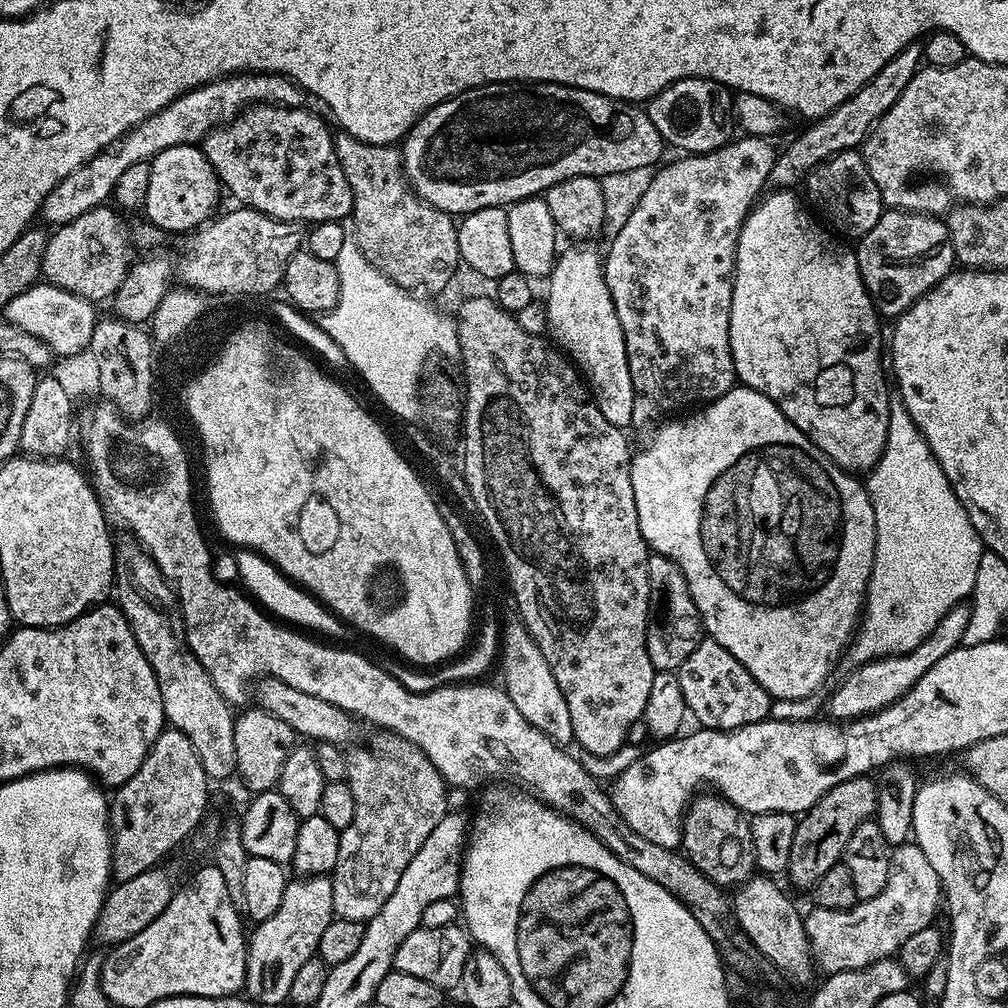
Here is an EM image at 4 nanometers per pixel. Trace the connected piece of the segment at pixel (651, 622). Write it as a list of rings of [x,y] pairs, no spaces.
[[[649,555],[646,574],[650,578],[646,650],[657,672],[676,672],[682,662],[694,654],[701,640],[705,639],[704,623],[700,620],[700,611],[690,594],[690,586],[673,560],[665,556]]]

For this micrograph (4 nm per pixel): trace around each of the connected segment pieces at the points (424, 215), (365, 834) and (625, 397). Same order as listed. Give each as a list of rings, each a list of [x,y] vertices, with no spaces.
[[[347,134],[337,135],[335,141],[340,165],[352,191],[350,232],[362,250],[366,262],[373,264],[386,278],[390,278],[390,282],[408,292],[429,294],[428,292],[442,291],[451,282],[456,267],[459,269],[462,264],[456,233],[457,221],[447,212],[427,204],[409,186],[408,179],[404,177],[404,157],[399,147],[362,142]]]
[[[381,731],[376,735],[380,736],[373,738],[372,752],[349,751],[346,756],[348,761],[346,783],[350,786],[350,794],[354,794],[354,822],[350,822],[350,826],[340,829],[338,862],[332,867],[330,873],[332,889],[334,890],[334,913],[341,920],[366,922],[370,918],[374,918],[374,914],[378,914],[378,910],[382,910],[382,902],[386,902],[386,898],[390,898],[390,894],[394,894],[394,886],[398,886],[398,878],[402,878],[402,870],[406,870],[406,866],[410,866],[410,858],[414,858],[414,854],[418,854],[418,846],[422,846],[422,842],[426,842],[430,830],[434,830],[434,826],[438,826],[438,822],[442,822],[444,815],[450,811],[450,804],[448,804],[449,785],[445,784],[444,776],[436,769],[434,762],[430,758],[426,758],[423,750],[411,744],[406,738],[395,736],[393,732]]]
[[[576,242],[559,253],[551,276],[547,277],[547,335],[573,364],[588,386],[602,418],[610,426],[628,430],[633,427],[634,382],[630,382],[630,362],[626,362],[626,338],[618,322],[611,298],[604,300],[572,300],[579,292],[601,292],[604,286],[605,261],[591,245]]]

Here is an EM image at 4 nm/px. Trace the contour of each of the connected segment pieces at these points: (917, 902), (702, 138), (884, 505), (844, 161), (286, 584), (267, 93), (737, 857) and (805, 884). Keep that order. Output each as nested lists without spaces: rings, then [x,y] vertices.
[[[914,842],[895,845],[892,853],[892,865],[890,866],[890,878],[886,882],[886,890],[882,894],[869,900],[861,900],[848,910],[826,910],[813,907],[812,913],[804,916],[804,930],[806,938],[810,942],[812,959],[815,967],[820,968],[824,974],[838,971],[862,970],[871,963],[888,957],[895,957],[899,953],[902,942],[918,930],[926,930],[933,927],[936,911],[942,908],[942,889],[938,874],[934,874],[934,866],[926,859],[926,854]]]
[[[692,77],[671,81],[657,92],[646,104],[646,111],[665,145],[685,155],[700,155],[713,152],[728,142],[732,96],[722,84],[704,77]]]
[[[898,398],[892,400],[884,453],[867,473],[866,487],[876,519],[876,545],[868,592],[862,605],[862,619],[846,649],[846,660],[852,666],[868,664],[883,656],[912,652],[951,608],[971,597],[978,562],[986,551],[958,494],[954,494],[942,466],[938,466],[922,430],[918,430],[914,418],[910,418],[906,406]]]
[[[857,149],[839,152],[826,163],[819,164],[804,181],[809,205],[835,231],[859,238],[874,228],[884,211],[881,192],[866,168],[864,155]]]
[[[238,548],[233,552],[235,552],[234,566],[236,572],[245,585],[242,586],[267,613],[299,629],[308,632],[312,630],[314,632],[311,633],[314,634],[326,634],[334,638],[343,636],[344,631],[346,631],[344,622],[335,613],[328,611],[307,589],[303,589],[289,580],[283,572],[274,567],[263,555],[259,552],[254,552],[252,549]]]
[[[241,72],[211,80],[201,88],[182,94],[174,102],[170,102],[170,106],[143,120],[138,127],[121,136],[115,144],[90,158],[78,170],[74,170],[74,174],[66,174],[66,178],[62,178],[62,182],[58,182],[58,186],[54,186],[50,194],[46,194],[39,215],[42,220],[44,216],[45,225],[59,226],[74,222],[74,218],[82,218],[86,210],[101,207],[111,197],[114,186],[118,186],[119,176],[127,168],[134,166],[134,162],[151,161],[152,157],[162,150],[170,150],[170,146],[199,145],[212,129],[228,123],[239,116],[245,108],[251,108],[254,104],[298,108],[305,103],[304,99],[306,93],[299,84],[274,72]]]
[[[700,794],[684,813],[682,852],[702,875],[718,887],[735,889],[757,871],[749,817],[719,794]]]
[[[871,775],[855,776],[852,780],[834,786],[826,795],[796,821],[794,846],[790,846],[790,862],[786,873],[800,888],[811,889],[835,864],[841,863],[846,842],[864,820],[876,815],[878,784]]]

